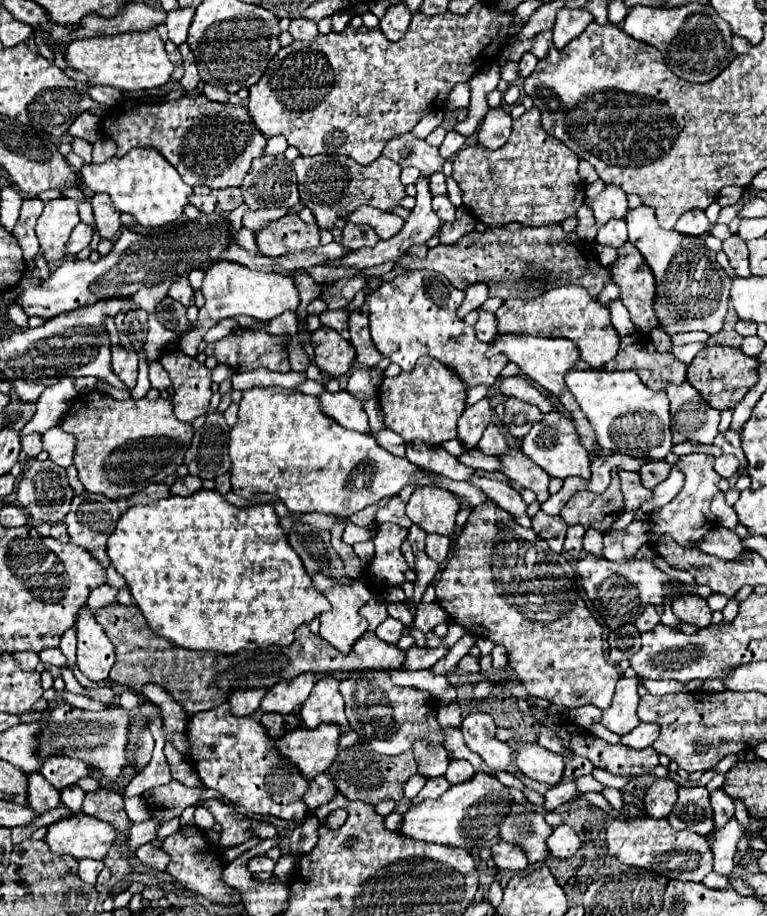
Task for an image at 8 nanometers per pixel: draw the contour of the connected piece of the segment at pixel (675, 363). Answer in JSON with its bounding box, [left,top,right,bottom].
[605,336,687,392]

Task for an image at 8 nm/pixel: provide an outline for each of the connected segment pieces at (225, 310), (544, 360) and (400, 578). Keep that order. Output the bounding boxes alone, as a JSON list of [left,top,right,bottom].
[[179,262,301,356],[487,336,601,456],[367,524,409,590]]

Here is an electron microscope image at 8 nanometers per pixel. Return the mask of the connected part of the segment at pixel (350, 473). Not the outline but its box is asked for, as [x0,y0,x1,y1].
[229,386,439,516]

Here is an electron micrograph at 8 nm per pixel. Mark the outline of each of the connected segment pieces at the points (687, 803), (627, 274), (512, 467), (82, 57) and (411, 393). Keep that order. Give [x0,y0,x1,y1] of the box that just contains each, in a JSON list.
[[667,786,713,836],[611,242,659,332],[499,448,549,502],[65,30,173,92],[379,356,467,446]]

